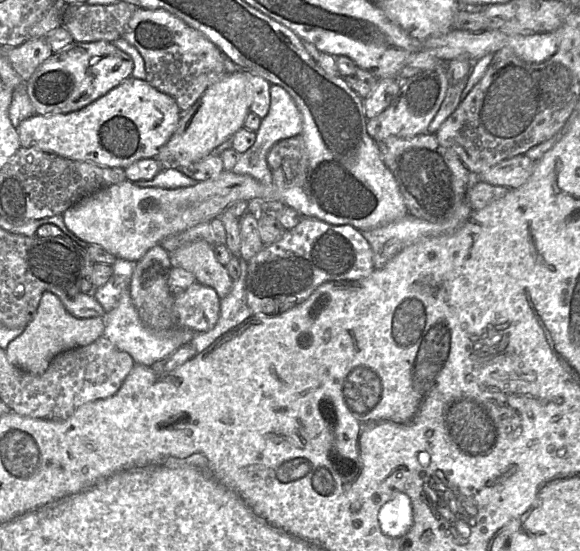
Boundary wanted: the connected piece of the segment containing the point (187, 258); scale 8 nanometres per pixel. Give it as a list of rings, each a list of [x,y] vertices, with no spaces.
[[[205,240],[182,245],[171,254],[173,266],[179,266],[191,272],[198,283],[213,288],[220,299],[226,297],[233,281],[226,267],[214,256],[214,246]]]

